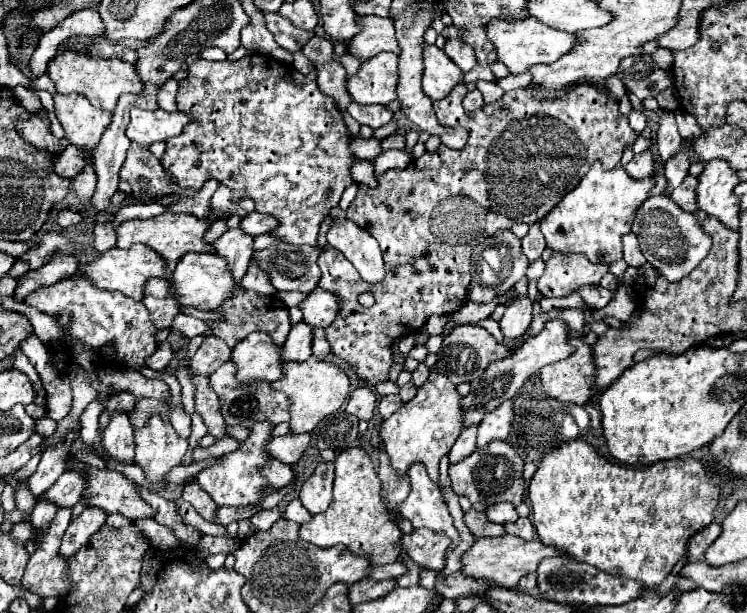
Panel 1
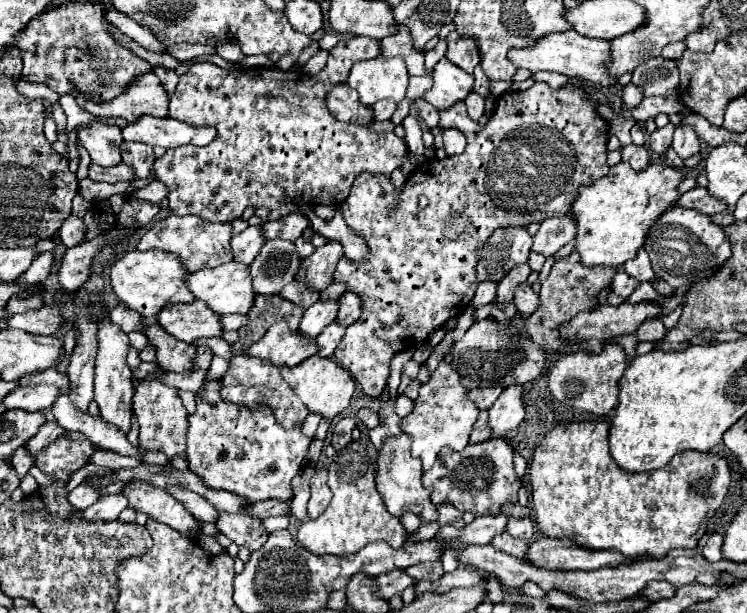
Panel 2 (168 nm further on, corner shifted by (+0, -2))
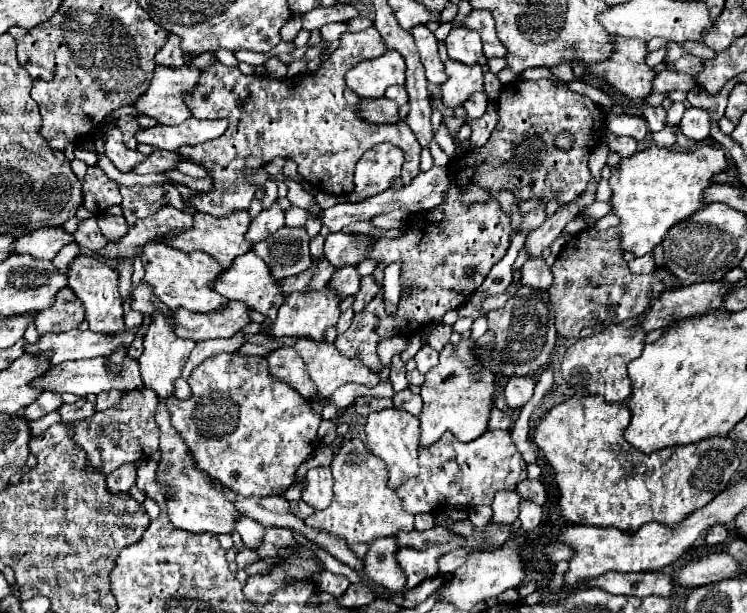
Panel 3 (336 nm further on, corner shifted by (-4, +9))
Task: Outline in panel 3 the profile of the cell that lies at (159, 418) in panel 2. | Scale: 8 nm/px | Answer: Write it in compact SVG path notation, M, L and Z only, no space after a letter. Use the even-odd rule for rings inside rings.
M154 312L152 324L144 336L144 354L138 358L144 386L152 388L160 398L174 396L174 382L176 382L176 378L180 378L182 368L184 368L192 348L194 348L194 340L178 338L172 330L172 320L166 320L164 314L160 314L160 312Z

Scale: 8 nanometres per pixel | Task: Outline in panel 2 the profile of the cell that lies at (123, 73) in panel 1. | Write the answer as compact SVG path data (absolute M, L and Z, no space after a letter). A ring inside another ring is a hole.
M154 73L140 75L140 79L128 87L128 91L108 103L92 103L82 93L72 91L74 99L82 109L90 111L94 117L122 117L130 123L140 119L140 115L152 117L168 117L168 93L164 91L160 79Z

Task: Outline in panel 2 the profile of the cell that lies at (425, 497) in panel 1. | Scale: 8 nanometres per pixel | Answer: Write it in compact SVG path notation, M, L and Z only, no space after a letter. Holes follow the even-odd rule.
M400 433L396 437L388 437L384 441L384 445L378 449L376 487L378 487L378 493L384 497L384 503L386 503L388 511L392 515L402 515L404 513L404 505L416 503L416 505L422 505L424 507L422 517L420 517L422 523L436 521L438 519L438 511L436 511L436 507L430 501L430 491L424 489L422 483L420 483L422 465L420 465L420 459L414 459L410 455L410 443L412 443L412 439L406 433Z

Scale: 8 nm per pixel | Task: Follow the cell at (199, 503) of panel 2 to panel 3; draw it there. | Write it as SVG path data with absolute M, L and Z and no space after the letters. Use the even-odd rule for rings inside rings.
M240 516L240 520L236 520L234 524L236 524L236 532L242 536L242 540L246 542L246 546L254 550L256 544L258 544L258 540L264 534L264 528L256 520L252 520L248 516Z

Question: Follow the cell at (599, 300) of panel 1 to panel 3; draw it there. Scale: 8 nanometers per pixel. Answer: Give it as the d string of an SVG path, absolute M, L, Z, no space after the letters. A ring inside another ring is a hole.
M648 254L648 256L642 256L642 258L634 258L630 264L630 270L634 272L634 274L652 274L654 272L654 260L652 260L652 254Z

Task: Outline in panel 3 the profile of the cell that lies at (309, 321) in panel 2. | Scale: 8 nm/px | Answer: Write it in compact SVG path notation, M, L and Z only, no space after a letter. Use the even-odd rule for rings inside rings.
M338 268L328 282L328 288L334 290L340 300L344 300L346 296L354 296L360 290L360 276L356 268Z

